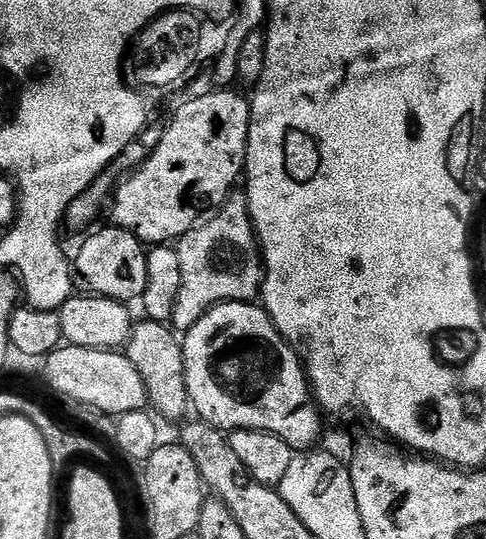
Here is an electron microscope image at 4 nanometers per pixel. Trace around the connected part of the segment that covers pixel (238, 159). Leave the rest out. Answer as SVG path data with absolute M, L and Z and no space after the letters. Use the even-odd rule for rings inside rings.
M234 89L214 90L218 91L188 100L175 113L174 120L162 127L160 145L156 145L154 152L114 188L108 207L109 222L135 235L143 245L170 245L181 239L211 213L225 207L234 182L243 178L250 132L250 99L238 91L230 91Z

